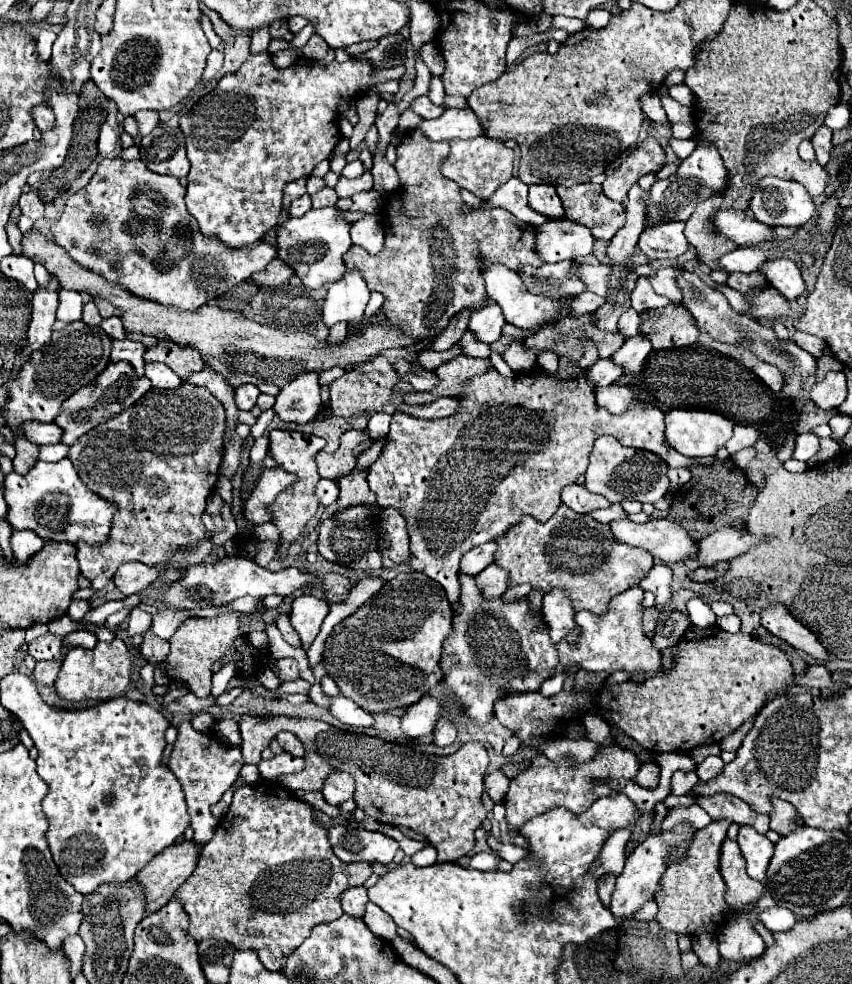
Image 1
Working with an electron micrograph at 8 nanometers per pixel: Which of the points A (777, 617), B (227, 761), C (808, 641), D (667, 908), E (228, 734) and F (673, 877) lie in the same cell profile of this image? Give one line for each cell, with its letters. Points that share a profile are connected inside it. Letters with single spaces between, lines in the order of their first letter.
A C
B
D F
E

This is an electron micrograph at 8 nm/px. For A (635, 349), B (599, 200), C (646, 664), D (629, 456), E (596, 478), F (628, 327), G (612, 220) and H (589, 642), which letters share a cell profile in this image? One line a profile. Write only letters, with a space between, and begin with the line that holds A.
A
B G
C H
D E
F

